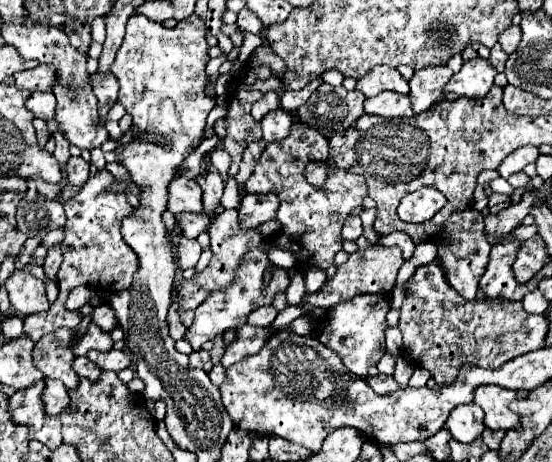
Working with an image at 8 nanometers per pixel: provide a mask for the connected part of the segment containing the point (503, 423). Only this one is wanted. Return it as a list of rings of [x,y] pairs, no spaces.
[[[481,385],[475,393],[475,403],[485,411],[485,427],[489,429],[519,429],[521,417],[509,409],[515,399],[527,397],[527,391],[501,389],[499,385]]]

